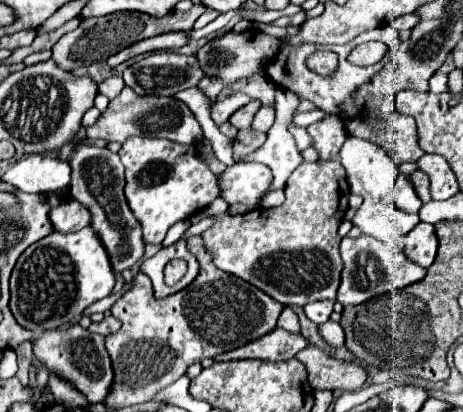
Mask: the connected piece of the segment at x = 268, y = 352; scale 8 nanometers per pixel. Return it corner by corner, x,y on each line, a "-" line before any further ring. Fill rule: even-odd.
275,328
271,334
265,334
263,338
257,338
255,342
249,342
247,346
241,346
241,348
235,348
231,352
219,354
215,360
259,358
259,360
281,362
281,360
293,358
305,346
307,346
307,340
301,334
289,334
281,328

